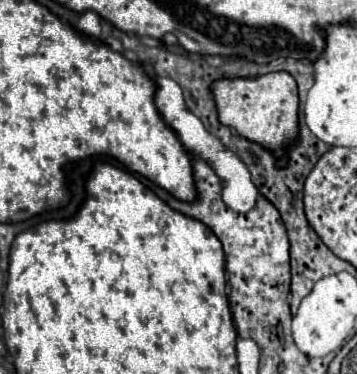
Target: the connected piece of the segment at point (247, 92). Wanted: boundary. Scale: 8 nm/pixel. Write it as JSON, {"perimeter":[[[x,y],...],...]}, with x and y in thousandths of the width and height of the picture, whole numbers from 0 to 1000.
{"perimeter":[[[751,195],[711,211],[627,211],[622,222],[599,222],[599,259],[611,275],[611,318],[633,340],[655,340],[667,361],[711,372],[734,382],[734,393],[756,393],[756,404],[790,404],[790,382],[835,361],[835,238],[807,195]]]}

